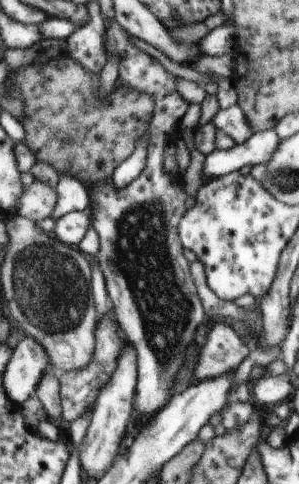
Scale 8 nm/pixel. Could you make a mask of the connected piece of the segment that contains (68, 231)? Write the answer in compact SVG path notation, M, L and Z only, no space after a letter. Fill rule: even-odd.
M89 210L70 212L56 221L53 235L66 245L77 247L88 235L92 225L93 219Z

